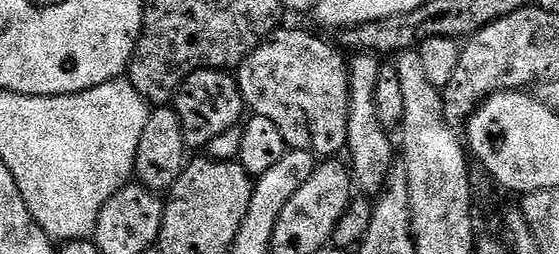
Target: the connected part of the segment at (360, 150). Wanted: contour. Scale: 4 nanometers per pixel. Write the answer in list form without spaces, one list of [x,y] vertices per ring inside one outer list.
[[[358,54],[353,58],[348,64],[350,72],[349,120],[346,137],[346,150],[348,155],[350,154],[348,165],[355,187],[367,195],[377,196],[386,187],[390,172],[396,165],[395,143],[394,146],[390,143],[391,135],[380,124],[376,113],[376,86],[379,84],[379,74],[383,65],[377,55]]]

